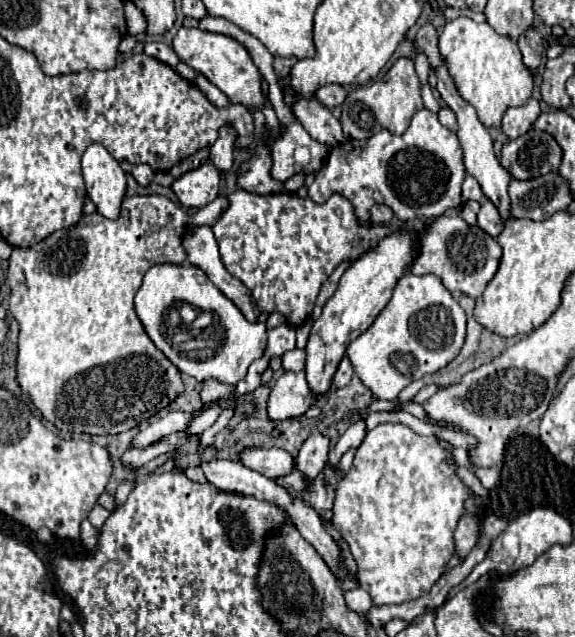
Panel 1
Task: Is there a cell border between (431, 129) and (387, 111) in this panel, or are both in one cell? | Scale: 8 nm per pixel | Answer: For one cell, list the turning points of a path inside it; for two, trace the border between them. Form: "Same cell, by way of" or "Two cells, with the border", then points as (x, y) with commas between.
Two cells, with the border (346, 139), (366, 140), (378, 134), (381, 130), (388, 130), (391, 134), (396, 135), (404, 134), (410, 126), (413, 114), (424, 107)

